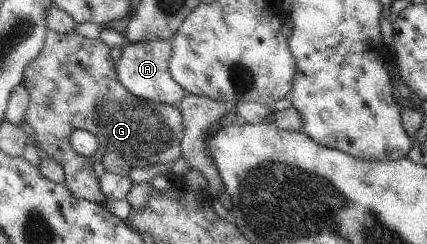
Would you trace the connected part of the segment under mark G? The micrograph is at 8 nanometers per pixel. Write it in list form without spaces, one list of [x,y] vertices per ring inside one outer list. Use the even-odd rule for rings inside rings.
[[[48,29],[45,43],[38,58],[35,58],[24,73],[23,83],[28,87],[30,102],[25,114],[25,122],[30,124],[37,134],[37,146],[46,151],[65,172],[64,184],[76,198],[93,203],[105,204],[106,196],[99,189],[94,164],[101,162],[106,153],[120,154],[134,167],[149,167],[156,163],[173,164],[181,156],[181,140],[184,136],[183,116],[178,106],[155,103],[153,107],[144,106],[146,101],[135,97],[121,82],[116,63],[110,58],[110,46],[100,39],[88,38],[80,33],[64,34]],[[74,130],[88,130],[98,138],[99,146],[94,156],[79,156],[70,147],[69,138]]]

